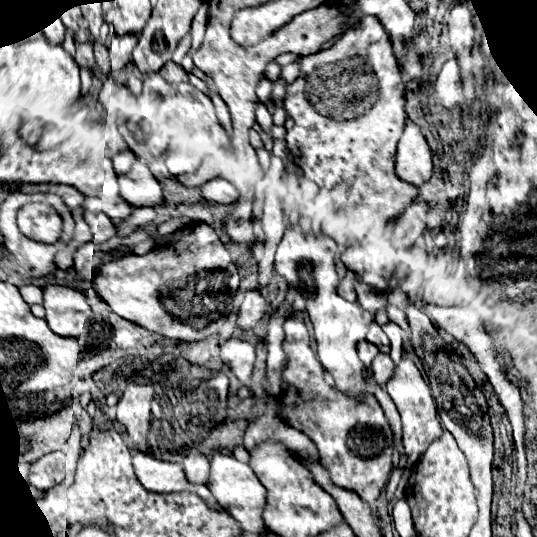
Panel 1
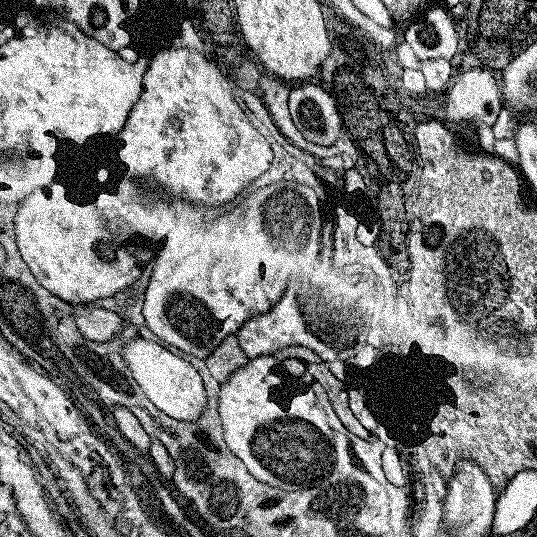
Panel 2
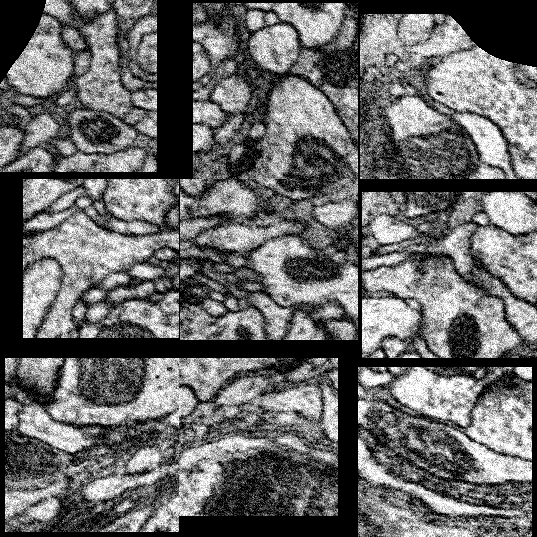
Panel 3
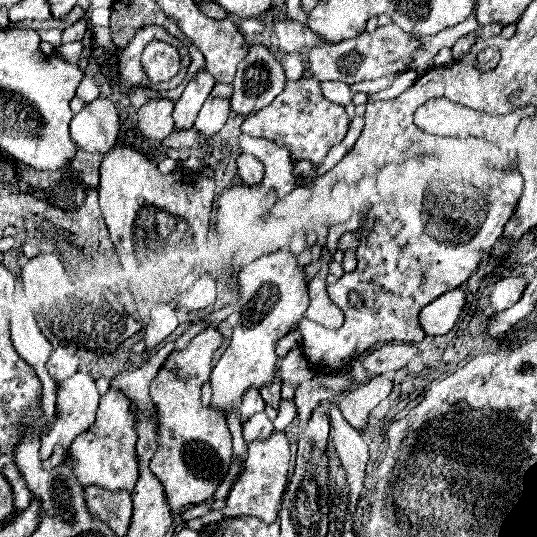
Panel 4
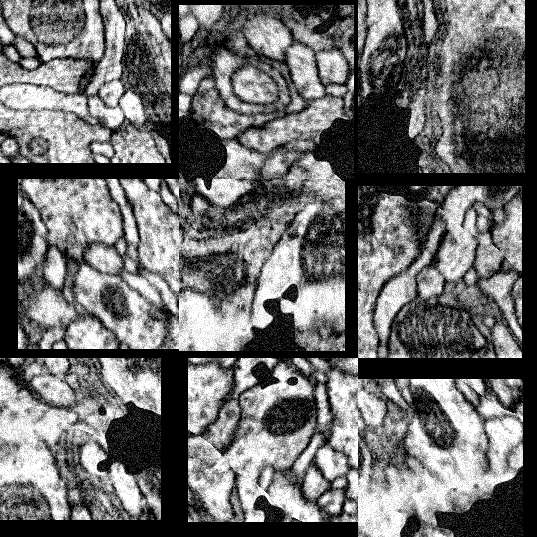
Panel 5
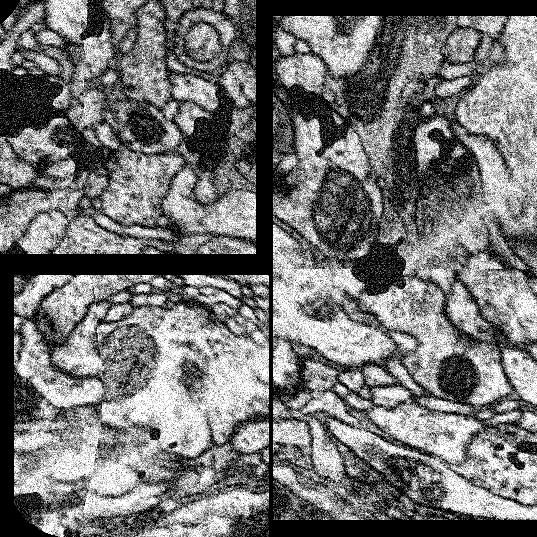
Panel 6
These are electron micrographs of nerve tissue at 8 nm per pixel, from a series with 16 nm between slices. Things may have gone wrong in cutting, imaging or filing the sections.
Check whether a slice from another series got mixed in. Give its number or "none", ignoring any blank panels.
2

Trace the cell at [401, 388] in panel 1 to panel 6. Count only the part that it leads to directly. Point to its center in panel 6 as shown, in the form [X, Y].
[442, 433]

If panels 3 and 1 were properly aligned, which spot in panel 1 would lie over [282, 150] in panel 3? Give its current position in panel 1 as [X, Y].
[168, 268]

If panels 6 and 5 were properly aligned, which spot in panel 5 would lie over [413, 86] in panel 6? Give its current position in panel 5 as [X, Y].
[186, 230]

